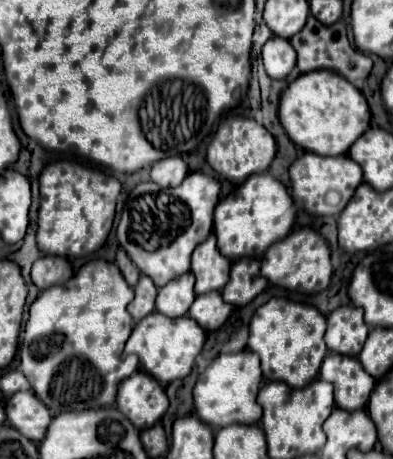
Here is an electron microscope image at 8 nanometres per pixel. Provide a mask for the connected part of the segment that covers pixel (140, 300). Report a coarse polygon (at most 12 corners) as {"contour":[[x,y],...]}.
{"contour":[[141,276],[127,306],[135,322],[155,310],[157,286]]}

